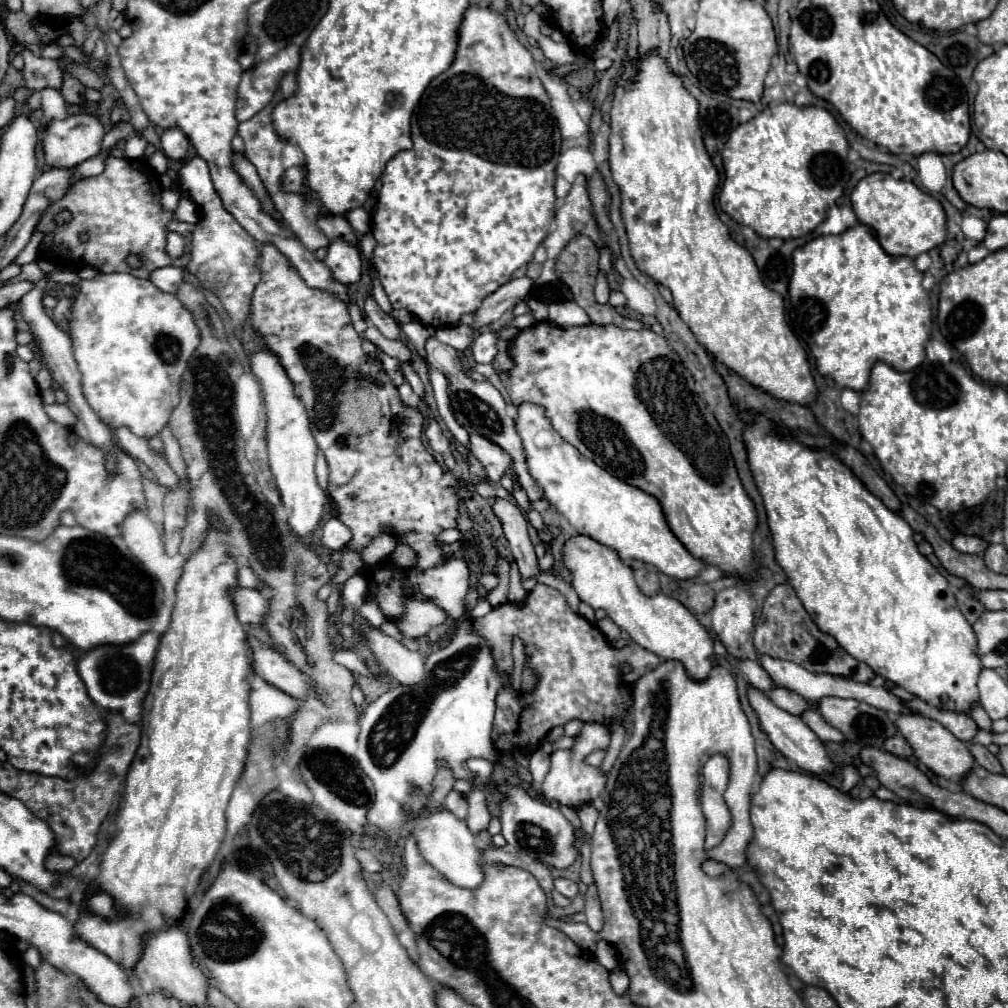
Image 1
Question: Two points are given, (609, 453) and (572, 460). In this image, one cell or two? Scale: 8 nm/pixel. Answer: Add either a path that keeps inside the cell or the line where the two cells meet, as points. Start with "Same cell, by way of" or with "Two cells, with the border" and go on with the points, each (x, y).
Two cells, with the border (553, 426), (562, 436), (562, 439), (570, 443), (570, 445), (574, 445), (584, 457), (592, 459), (596, 465), (608, 471), (610, 475), (632, 486)

